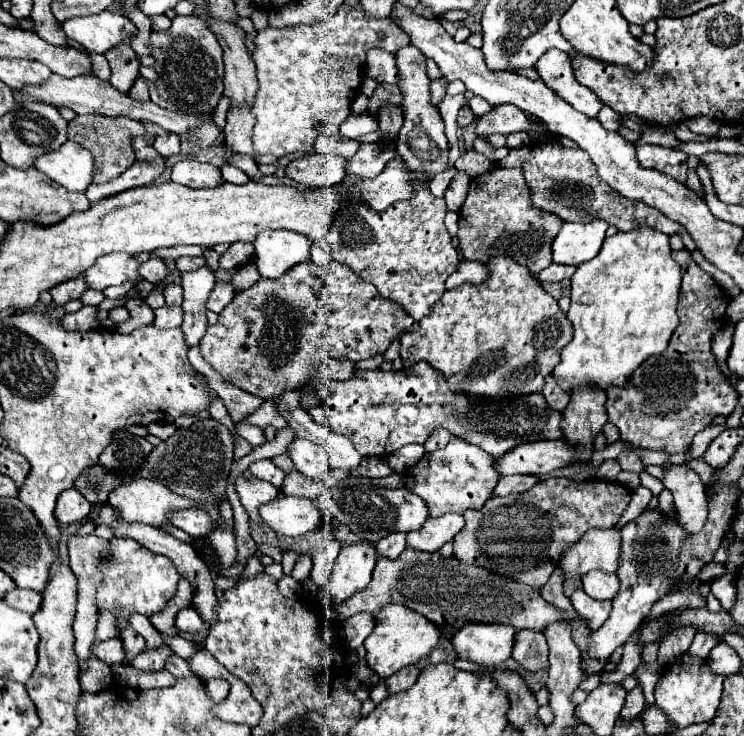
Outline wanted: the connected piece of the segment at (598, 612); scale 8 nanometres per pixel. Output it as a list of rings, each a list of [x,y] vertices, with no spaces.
[[[576,590],[572,596],[570,596],[570,602],[572,606],[576,608],[576,612],[580,616],[584,616],[592,628],[598,628],[606,622],[606,618],[610,616],[610,600],[594,600],[594,598],[588,598],[588,594],[584,594],[584,590]]]

